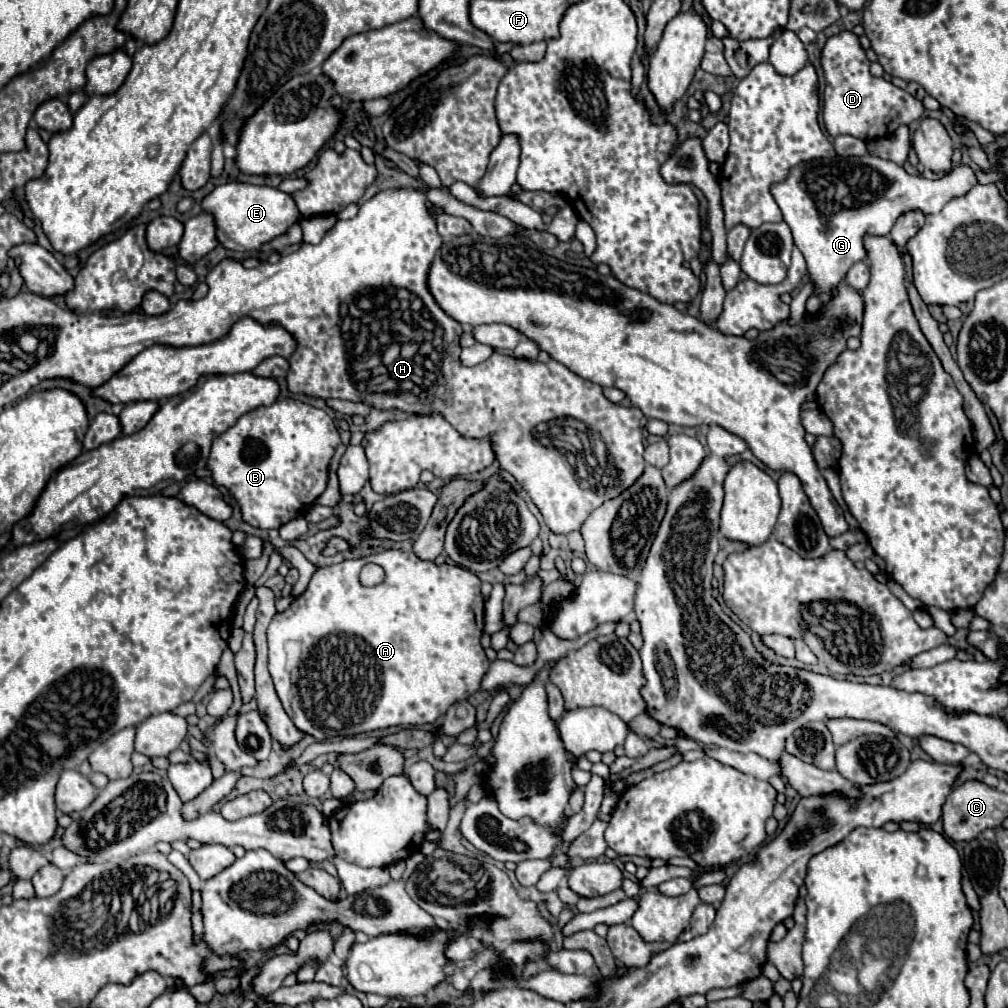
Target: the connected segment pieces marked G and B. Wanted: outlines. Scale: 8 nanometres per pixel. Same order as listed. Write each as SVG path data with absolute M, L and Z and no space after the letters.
M835 156L835 158L823 158L823 160L811 160L805 164L799 164L789 172L789 180L783 180L781 184L773 184L773 198L779 204L783 212L783 220L789 224L793 232L795 246L803 252L807 260L807 268L811 274L811 280L815 282L815 290L811 298L807 300L807 312L817 314L821 304L833 296L833 288L843 280L847 270L863 260L867 256L863 238L869 236L889 236L893 224L897 222L899 216L919 210L925 216L939 212L949 198L953 196L963 196L969 192L969 188L977 184L977 178L969 166L955 166L949 174L945 174L941 180L927 180L923 176L913 176L907 174L901 166L889 160L881 160L875 156Z
M287 398L243 414L235 426L219 434L211 444L207 468L211 472L213 484L225 486L237 500L241 516L247 524L251 524L253 528L281 528L289 520L303 516L325 492L329 478L329 460L335 454L339 442L341 438L335 422L321 408Z

